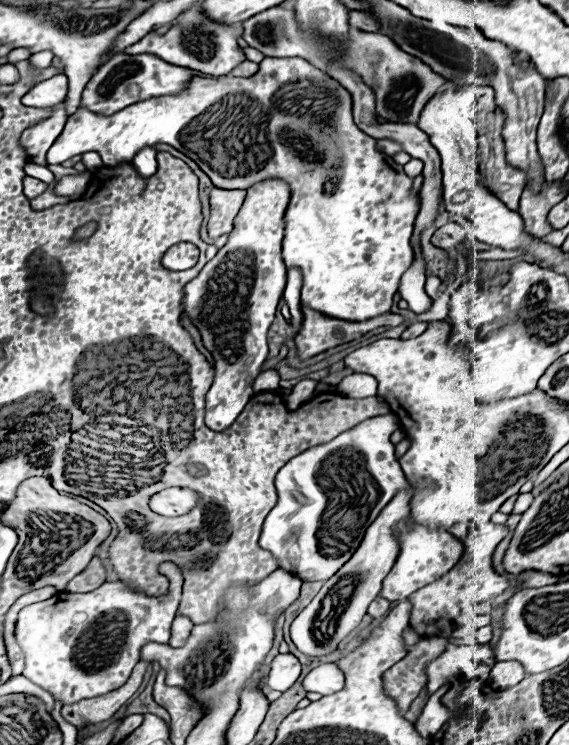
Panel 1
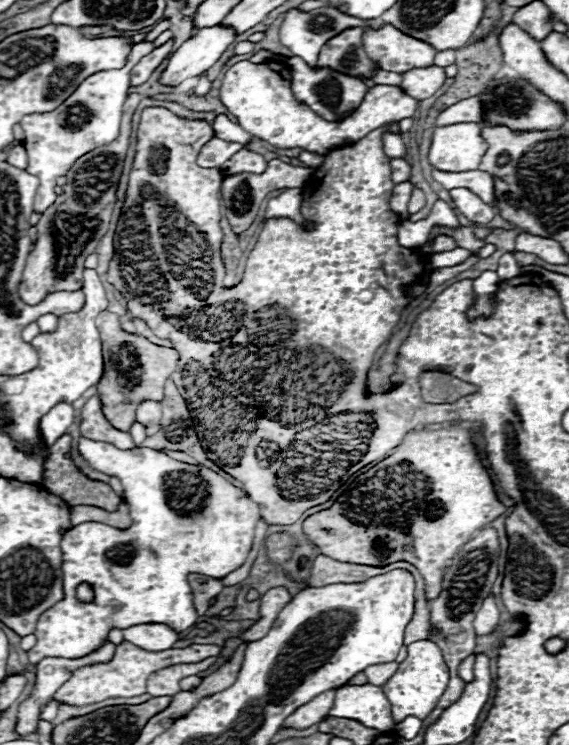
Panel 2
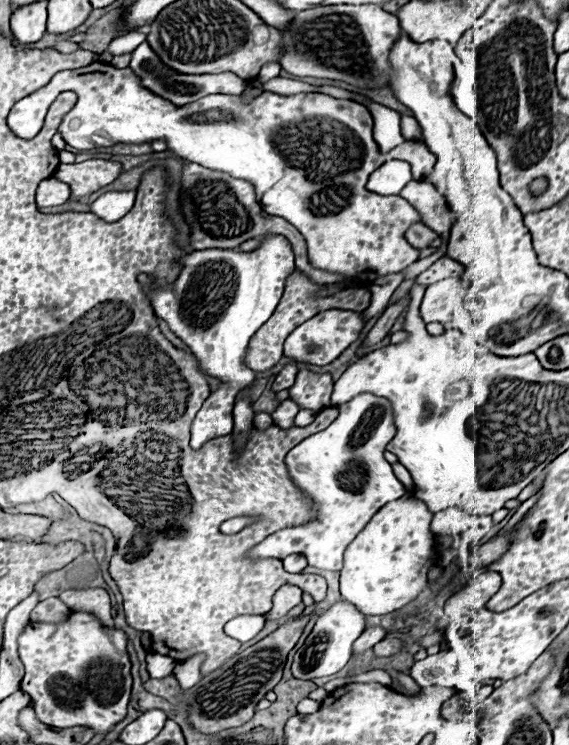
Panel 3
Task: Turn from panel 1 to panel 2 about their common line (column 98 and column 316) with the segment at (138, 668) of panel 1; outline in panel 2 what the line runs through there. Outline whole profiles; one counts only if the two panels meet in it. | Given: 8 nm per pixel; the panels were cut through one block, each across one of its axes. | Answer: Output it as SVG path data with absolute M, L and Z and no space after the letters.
M336 690L332 692L322 692L320 696L312 698L308 704L300 706L292 716L288 716L288 720L284 720L282 726L288 726L288 728L308 728L312 724L318 724L320 720L324 720L334 704L334 694Z

